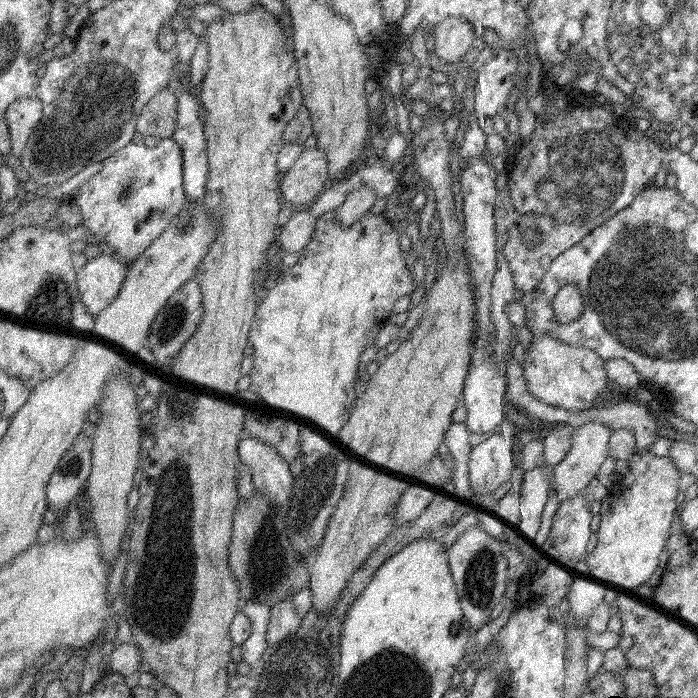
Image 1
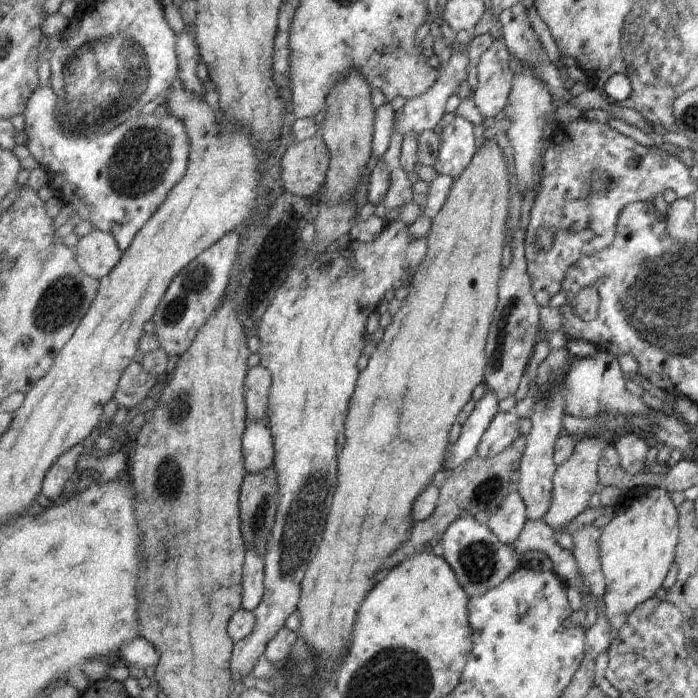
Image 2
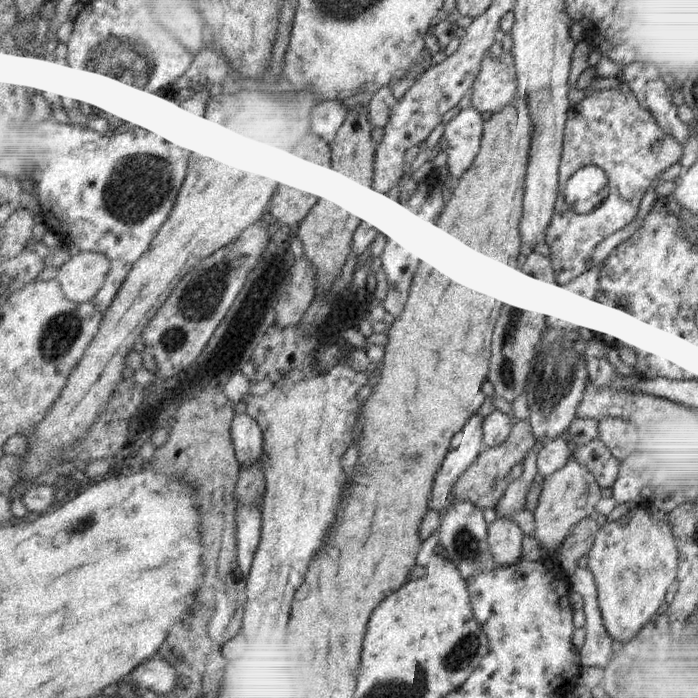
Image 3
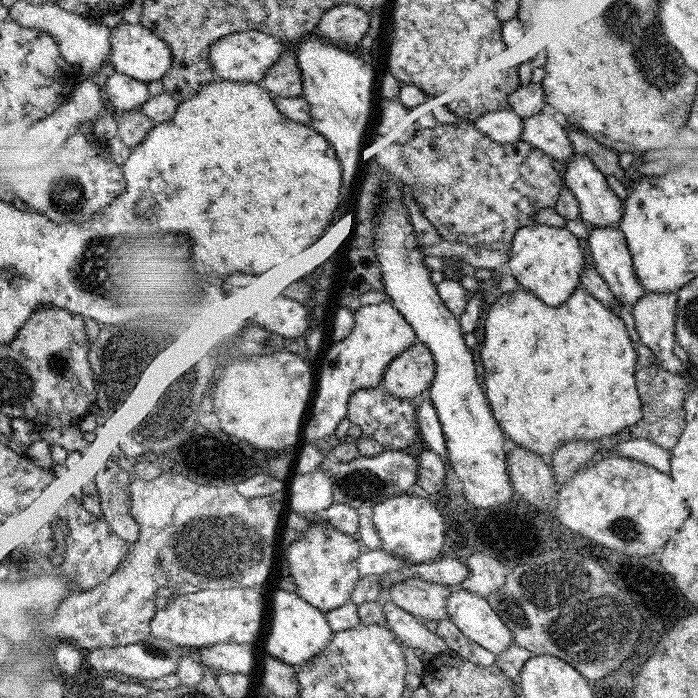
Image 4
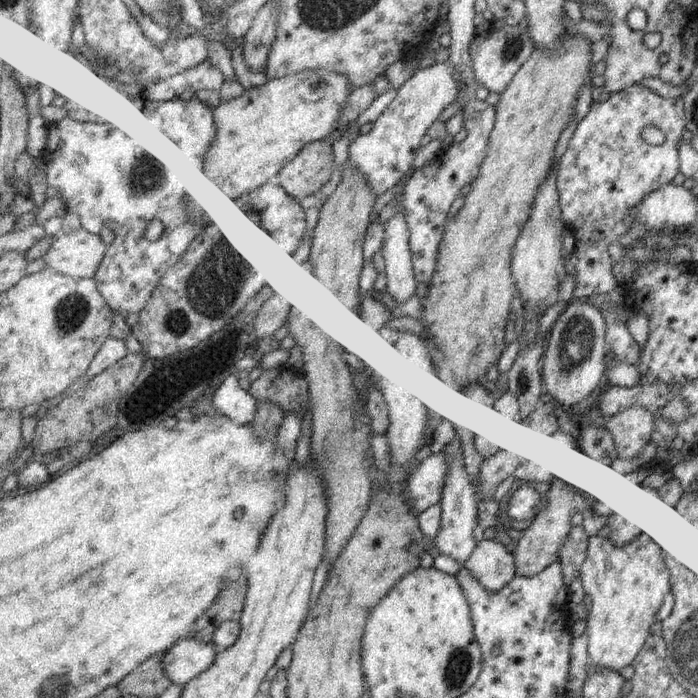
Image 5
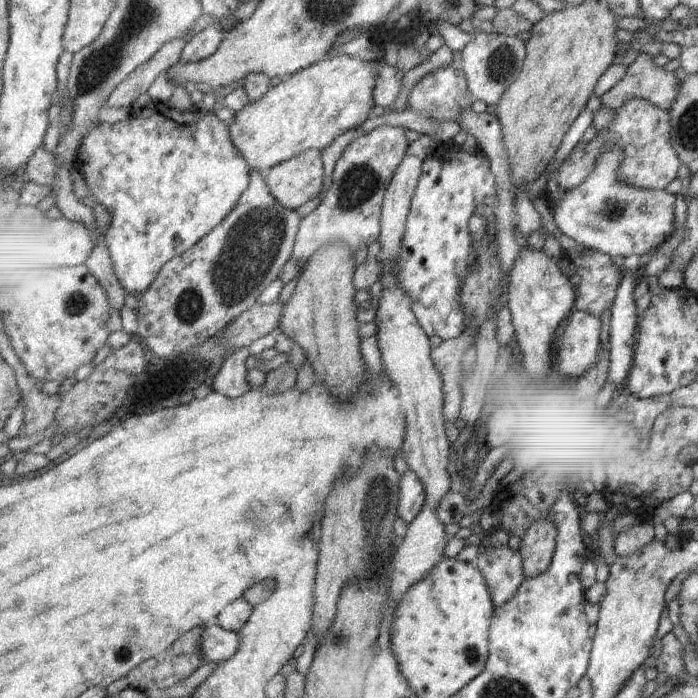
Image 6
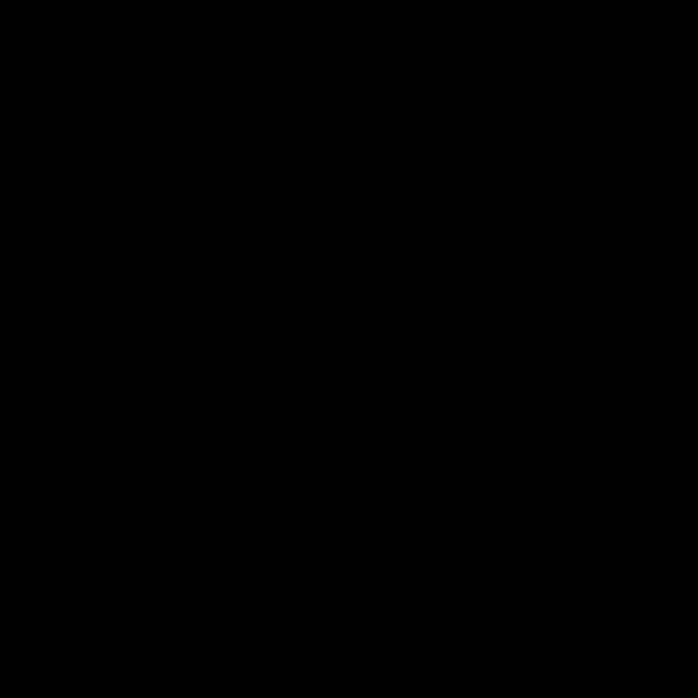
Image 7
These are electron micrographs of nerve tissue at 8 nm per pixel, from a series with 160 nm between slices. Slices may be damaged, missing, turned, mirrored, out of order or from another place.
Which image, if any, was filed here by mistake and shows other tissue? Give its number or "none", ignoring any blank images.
4

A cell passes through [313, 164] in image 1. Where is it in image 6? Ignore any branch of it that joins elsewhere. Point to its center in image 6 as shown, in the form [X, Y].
[295, 183]

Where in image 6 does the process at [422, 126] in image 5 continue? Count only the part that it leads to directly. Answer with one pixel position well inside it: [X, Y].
[352, 212]

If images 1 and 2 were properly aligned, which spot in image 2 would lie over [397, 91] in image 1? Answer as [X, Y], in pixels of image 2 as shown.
[398, 78]

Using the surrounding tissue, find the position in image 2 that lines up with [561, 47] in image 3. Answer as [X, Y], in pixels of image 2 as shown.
[552, 74]

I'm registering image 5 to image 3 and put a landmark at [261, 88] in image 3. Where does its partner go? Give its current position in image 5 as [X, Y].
[257, 92]

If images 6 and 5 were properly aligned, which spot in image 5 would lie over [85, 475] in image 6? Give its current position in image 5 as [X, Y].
[78, 485]

